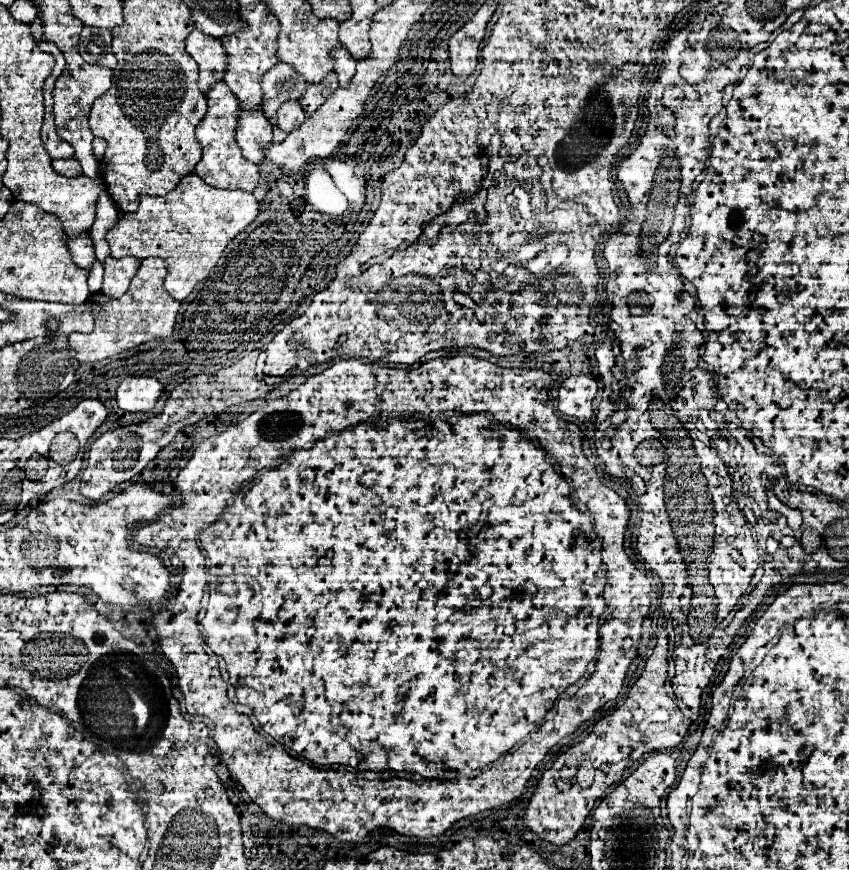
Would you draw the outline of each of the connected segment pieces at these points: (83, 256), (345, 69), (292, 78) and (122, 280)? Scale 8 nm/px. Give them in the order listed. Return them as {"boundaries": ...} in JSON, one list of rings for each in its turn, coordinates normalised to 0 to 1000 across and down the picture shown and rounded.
{"boundaries":[[[[95,269],[91,274],[79,274],[81,280],[81,290],[86,294],[86,301],[100,310],[107,308],[110,299],[112,299],[112,287],[110,287],[110,278],[105,274],[105,269]]],[[[399,51],[392,57],[392,71],[395,71],[395,83],[399,87],[399,97],[406,99],[413,92],[413,87],[418,85],[418,69],[411,64],[411,60],[406,60],[404,51]]],[[[329,71],[317,83],[312,83],[307,101],[310,101],[310,129],[314,136],[322,136],[333,117],[352,115],[357,110],[359,92],[340,74]]],[[[128,294],[128,297],[121,301],[121,306],[124,306],[124,317],[121,317],[121,329],[119,329],[119,333],[121,333],[126,340],[131,340],[131,343],[145,340],[145,336],[150,336],[150,331],[152,331],[154,320],[159,317],[164,303],[166,303],[166,299],[164,299],[164,297],[157,297],[157,294],[143,297],[143,299]]]]}

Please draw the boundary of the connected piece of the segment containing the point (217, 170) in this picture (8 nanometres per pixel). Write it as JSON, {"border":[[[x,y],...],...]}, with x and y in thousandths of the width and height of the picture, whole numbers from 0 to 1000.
{"border":[[[256,94],[246,106],[244,106],[246,124],[244,131],[239,133],[237,143],[230,147],[232,163],[237,166],[239,182],[230,193],[230,200],[237,202],[246,214],[258,216],[258,218],[291,218],[296,221],[303,209],[305,209],[305,195],[303,189],[293,186],[286,182],[284,170],[277,163],[274,149],[279,145],[279,126],[282,126],[282,115],[274,110],[270,99],[265,94]]]}

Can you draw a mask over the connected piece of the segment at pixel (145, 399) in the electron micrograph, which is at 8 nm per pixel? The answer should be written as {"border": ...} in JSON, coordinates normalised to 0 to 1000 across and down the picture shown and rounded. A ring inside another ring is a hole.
{"border":[[[150,432],[138,446],[138,464],[147,474],[173,474],[190,451],[192,441],[183,432]]]}

